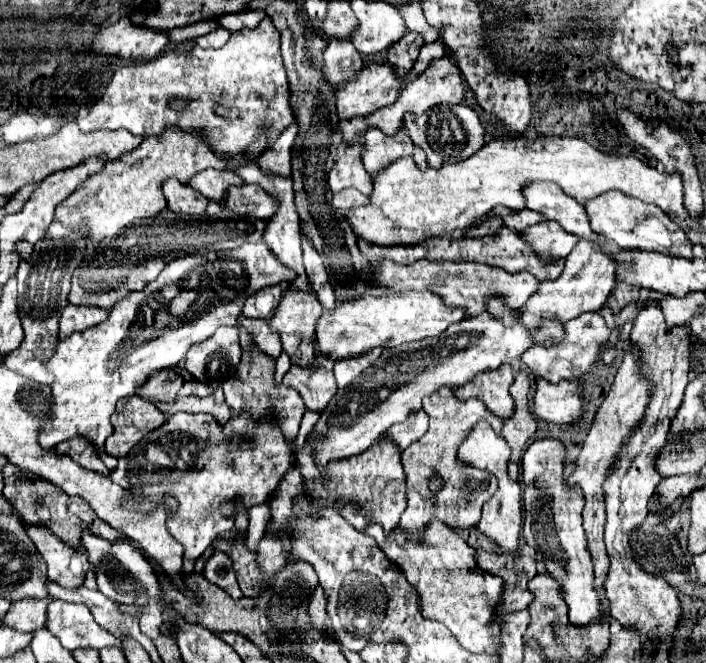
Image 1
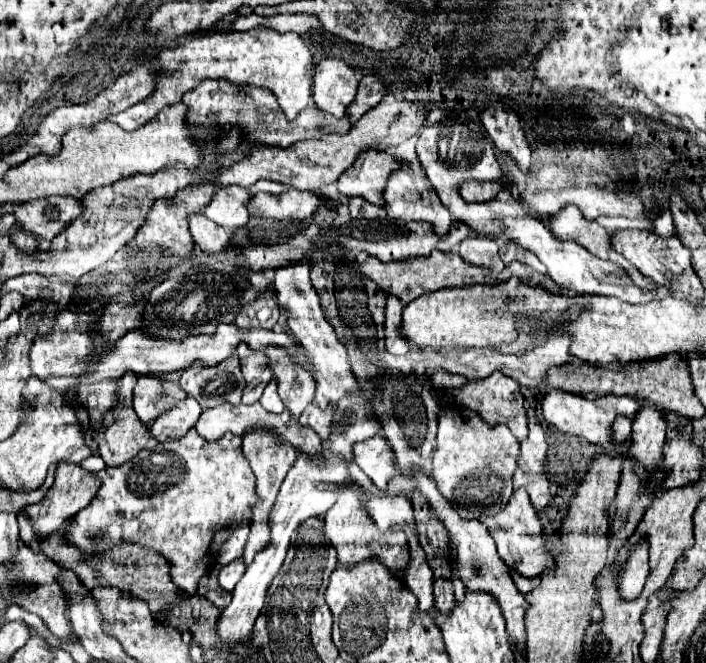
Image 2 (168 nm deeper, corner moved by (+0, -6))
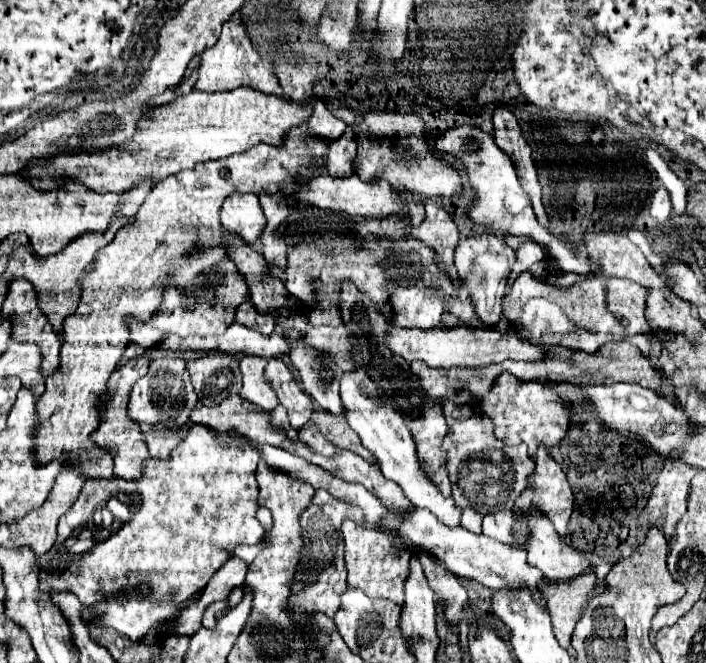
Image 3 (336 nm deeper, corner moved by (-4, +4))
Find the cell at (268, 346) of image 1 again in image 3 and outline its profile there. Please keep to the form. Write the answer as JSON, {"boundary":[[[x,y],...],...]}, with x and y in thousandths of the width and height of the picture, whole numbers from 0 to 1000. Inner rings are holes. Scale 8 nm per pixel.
{"boundary":[[[347,537],[341,543],[341,564],[344,564],[344,585],[339,591],[341,600],[364,609],[370,618],[387,618],[390,612],[395,612],[390,591],[381,585],[381,579],[375,579],[373,573],[373,558],[378,552],[375,540],[364,540],[364,537]]]}

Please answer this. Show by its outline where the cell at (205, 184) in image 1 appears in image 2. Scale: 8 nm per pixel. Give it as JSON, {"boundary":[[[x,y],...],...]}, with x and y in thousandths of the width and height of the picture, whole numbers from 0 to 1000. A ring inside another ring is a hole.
{"boundary":[[[313,281],[313,287],[302,293],[302,305],[290,311],[288,323],[316,344],[333,347],[339,341],[347,341],[353,332],[353,320],[347,314],[353,299],[353,290],[341,281]]]}

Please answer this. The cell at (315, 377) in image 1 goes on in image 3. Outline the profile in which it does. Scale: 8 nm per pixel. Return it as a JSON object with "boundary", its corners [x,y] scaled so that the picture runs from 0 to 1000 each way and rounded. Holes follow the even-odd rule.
{"boundary":[[[435,637],[426,649],[424,649],[424,664],[429,670],[435,670],[438,676],[443,676],[443,682],[460,688],[460,691],[472,691],[475,688],[475,673],[469,673],[452,652],[452,643]]]}

